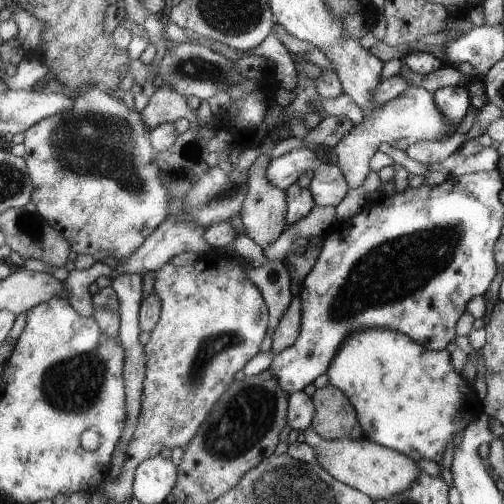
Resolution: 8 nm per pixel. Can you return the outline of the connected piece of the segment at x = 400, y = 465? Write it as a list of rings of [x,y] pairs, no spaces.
[[[312,427],[305,430],[303,434],[304,442],[314,448],[318,463],[325,467],[335,479],[338,479],[338,482],[343,482],[362,491],[374,501],[386,500],[386,498],[392,498],[394,494],[408,490],[420,474],[418,464],[409,455],[380,446],[380,444],[369,439],[325,439]]]

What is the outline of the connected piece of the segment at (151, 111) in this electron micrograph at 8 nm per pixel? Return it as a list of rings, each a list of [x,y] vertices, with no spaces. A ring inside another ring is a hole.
[[[166,82],[159,83],[146,107],[140,112],[142,122],[148,130],[154,130],[160,123],[174,122],[180,118],[188,119],[192,125],[198,123],[198,110],[191,109],[186,98],[170,88]]]

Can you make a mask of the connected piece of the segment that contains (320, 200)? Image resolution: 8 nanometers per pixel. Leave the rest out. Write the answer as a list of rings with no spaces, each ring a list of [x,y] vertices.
[[[318,162],[313,169],[308,190],[318,206],[329,207],[333,211],[344,200],[344,196],[348,192],[348,184],[338,165]]]

